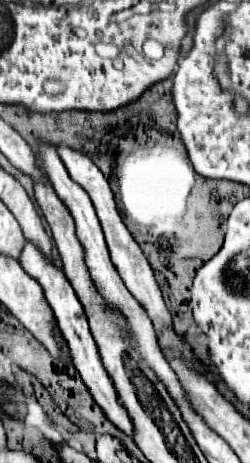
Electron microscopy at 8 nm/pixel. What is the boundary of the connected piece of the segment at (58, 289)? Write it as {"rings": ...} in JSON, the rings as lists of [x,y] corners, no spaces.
{"rings":[[[28,239],[24,241],[24,247],[22,247],[22,251],[20,251],[20,259],[18,259],[18,261],[20,261],[22,269],[42,285],[44,297],[46,297],[48,305],[52,307],[52,311],[54,311],[54,317],[56,317],[56,321],[58,321],[58,325],[60,325],[60,331],[64,333],[64,339],[68,341],[68,347],[70,347],[70,353],[72,353],[72,365],[78,369],[78,373],[80,373],[82,381],[86,383],[88,391],[92,393],[94,401],[96,401],[98,407],[104,411],[104,415],[106,415],[106,419],[108,419],[110,423],[114,423],[124,435],[134,437],[132,419],[128,417],[128,411],[124,409],[122,401],[118,399],[116,387],[114,387],[110,375],[106,373],[106,369],[104,369],[104,365],[102,365],[102,359],[100,359],[100,353],[98,353],[98,345],[96,345],[96,341],[94,341],[94,337],[92,337],[92,333],[90,333],[84,307],[82,307],[82,303],[78,301],[78,297],[76,297],[70,281],[66,279],[66,275],[64,275],[58,267],[52,265],[52,261],[42,253],[42,249],[40,249],[38,245],[34,245],[32,241],[28,241]]]}

